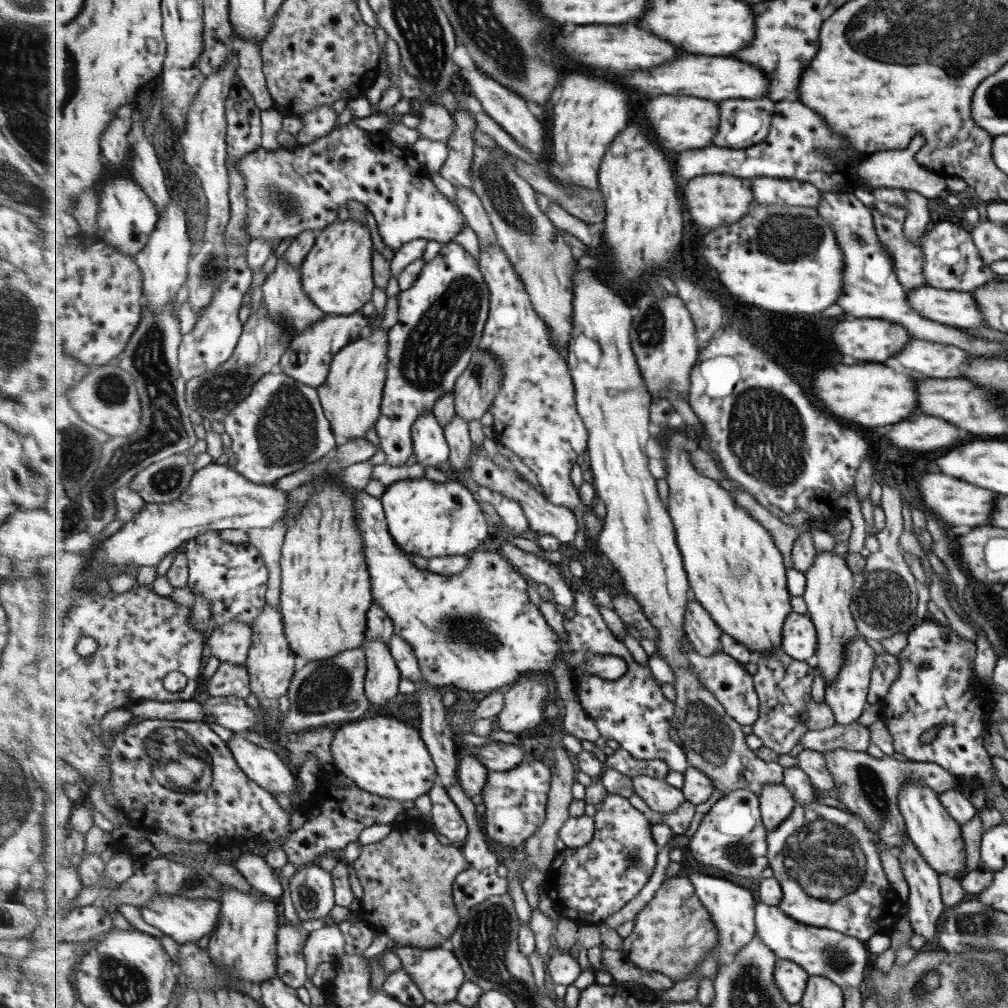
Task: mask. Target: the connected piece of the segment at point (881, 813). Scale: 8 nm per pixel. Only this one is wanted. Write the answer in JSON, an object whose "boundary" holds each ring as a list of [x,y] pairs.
{"boundary":[[[841,749],[825,751],[821,754],[825,759],[827,770],[833,778],[833,789],[831,795],[836,798],[835,793],[839,793],[839,800],[845,808],[859,815],[864,821],[864,826],[869,831],[875,831],[876,837],[885,844],[887,849],[901,849],[902,832],[905,832],[905,825],[898,809],[897,791],[901,785],[907,781],[919,781],[921,785],[937,794],[944,791],[960,791],[960,780],[953,775],[942,770],[942,768],[933,762],[917,761],[896,761],[890,756],[883,756],[881,759],[875,759],[867,752],[843,751]]]}

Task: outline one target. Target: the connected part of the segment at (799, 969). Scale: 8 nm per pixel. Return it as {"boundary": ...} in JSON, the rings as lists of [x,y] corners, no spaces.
{"boundary":[[[782,958],[776,964],[776,983],[789,1003],[801,1004],[804,999],[810,974],[803,966]]]}

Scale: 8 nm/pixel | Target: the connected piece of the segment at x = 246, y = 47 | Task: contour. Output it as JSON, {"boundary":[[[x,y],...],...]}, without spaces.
{"boundary":[[[241,39],[239,44],[235,44],[235,48],[238,51],[237,74],[241,75],[246,90],[251,91],[261,110],[274,109],[275,101],[264,73],[261,44],[256,40]]]}

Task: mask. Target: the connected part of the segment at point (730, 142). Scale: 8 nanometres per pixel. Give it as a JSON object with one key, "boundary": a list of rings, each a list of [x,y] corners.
{"boundary":[[[761,100],[721,101],[719,132],[715,146],[729,146],[735,150],[757,146],[767,138],[775,116],[775,102]]]}

